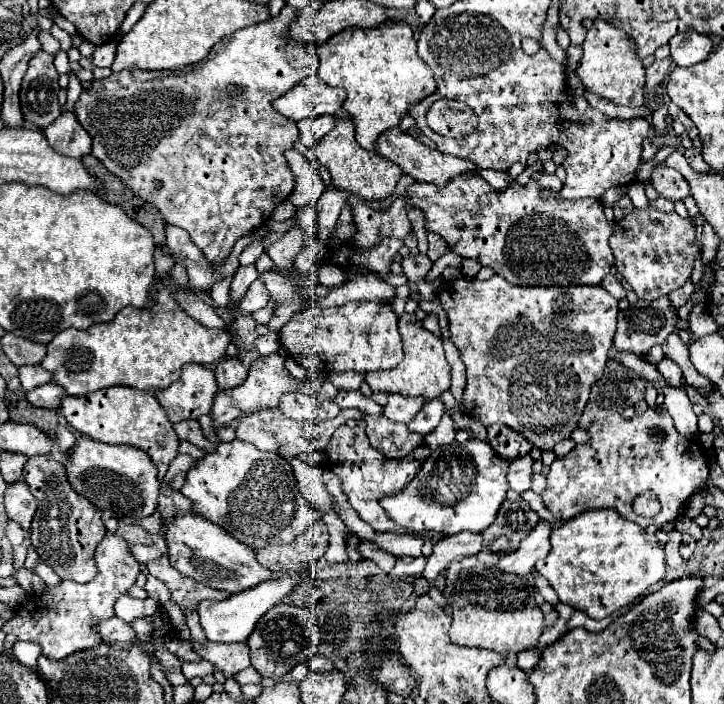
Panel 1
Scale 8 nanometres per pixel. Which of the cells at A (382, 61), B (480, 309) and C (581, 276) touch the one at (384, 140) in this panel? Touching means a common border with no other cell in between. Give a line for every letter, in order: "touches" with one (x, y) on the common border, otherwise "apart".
A: touches (383, 132)
B: apart
C: touches (446, 182)

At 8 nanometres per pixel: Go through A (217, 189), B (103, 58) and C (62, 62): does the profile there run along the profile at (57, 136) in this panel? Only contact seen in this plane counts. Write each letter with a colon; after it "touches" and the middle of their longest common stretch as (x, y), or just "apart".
A: touches (85, 130)
B: apart
C: apart

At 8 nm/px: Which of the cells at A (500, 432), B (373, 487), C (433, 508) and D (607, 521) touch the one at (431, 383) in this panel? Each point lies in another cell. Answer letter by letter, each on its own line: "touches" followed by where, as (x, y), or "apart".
A: apart
B: apart
C: apart
D: apart

